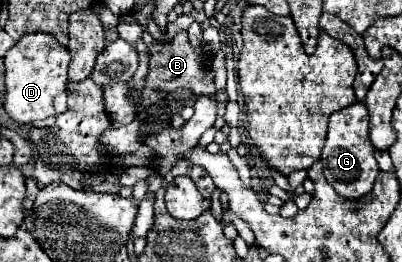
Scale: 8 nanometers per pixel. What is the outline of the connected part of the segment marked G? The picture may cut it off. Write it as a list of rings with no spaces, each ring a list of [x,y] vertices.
[[[353,103],[329,117],[329,133],[325,139],[321,163],[325,179],[341,197],[361,199],[373,189],[375,177],[379,175],[379,167],[373,153],[375,147],[369,141],[369,113],[363,103]]]

